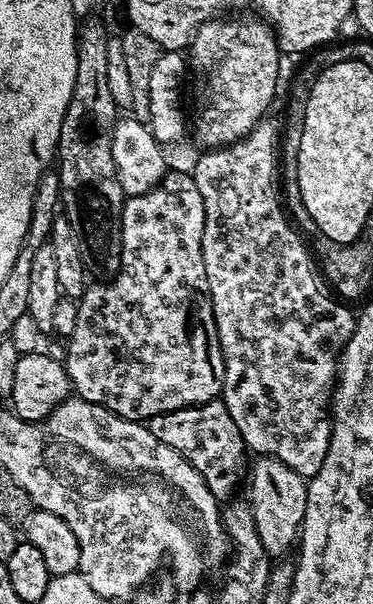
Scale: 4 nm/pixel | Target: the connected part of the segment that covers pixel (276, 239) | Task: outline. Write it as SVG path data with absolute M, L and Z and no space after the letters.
M270 120L259 121L257 127L248 136L236 143L224 145L221 149L203 152L201 154L203 157L195 163L194 169L192 168L192 176L196 187L200 187L200 199L204 199L204 215L206 216L204 239L202 240L204 275L208 279L214 322L224 359L224 383L220 399L228 407L228 415L232 415L232 423L240 427L240 435L244 439L247 450L254 452L255 449L255 454L275 457L280 463L292 467L292 471L309 479L316 475L316 471L320 471L320 463L324 463L324 455L328 451L332 428L332 398L338 376L339 358L336 356L336 351L345 349L348 339L352 339L356 313L355 310L349 309L351 307L349 304L339 300L320 280L320 273L312 260L311 250L298 238L299 230L291 224L284 212L284 205L280 200L280 125L279 122L277 125L276 122Z

